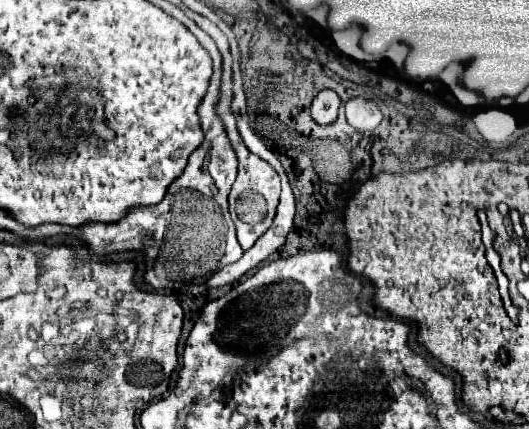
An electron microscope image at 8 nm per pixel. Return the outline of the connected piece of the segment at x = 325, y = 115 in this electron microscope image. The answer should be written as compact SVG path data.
M331 89L319 91L317 97L311 103L311 117L319 125L331 125L337 119L337 109L339 109L339 95Z

